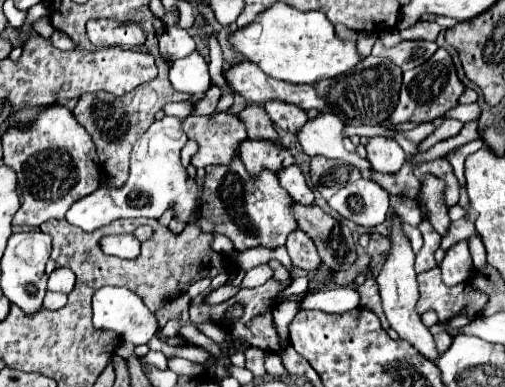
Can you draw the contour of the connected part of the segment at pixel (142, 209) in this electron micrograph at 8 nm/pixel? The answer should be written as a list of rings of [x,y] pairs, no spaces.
[[[162,117],[160,121],[154,121],[150,129],[132,147],[128,181],[120,187],[100,187],[94,193],[78,199],[78,203],[74,203],[68,209],[66,219],[84,231],[96,231],[118,219],[132,217],[158,219],[168,207],[174,205],[176,217],[188,221],[198,207],[196,205],[198,185],[194,183],[194,179],[188,177],[186,169],[180,163],[180,149],[186,145],[186,139],[188,137],[182,131],[180,119]]]

